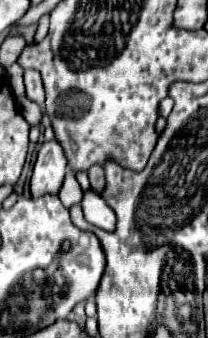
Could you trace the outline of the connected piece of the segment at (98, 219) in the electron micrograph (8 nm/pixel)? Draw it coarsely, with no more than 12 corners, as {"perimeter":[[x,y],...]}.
{"perimeter":[[93,191],[83,195],[85,219],[115,231],[113,209]]}

